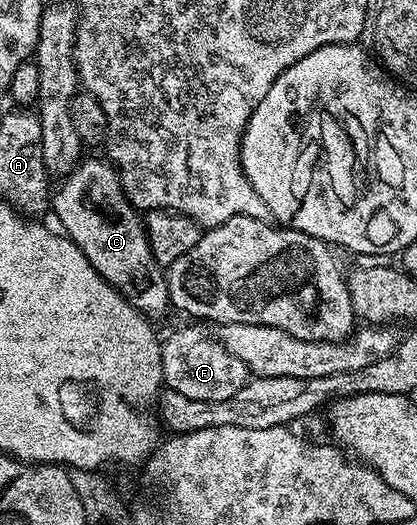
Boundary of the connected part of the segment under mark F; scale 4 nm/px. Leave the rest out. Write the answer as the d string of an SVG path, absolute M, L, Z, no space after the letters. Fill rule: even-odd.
M176 329L168 338L165 336L160 358L164 368L163 384L189 399L218 402L229 399L250 378L246 363L226 351L211 332L203 333L200 329Z

